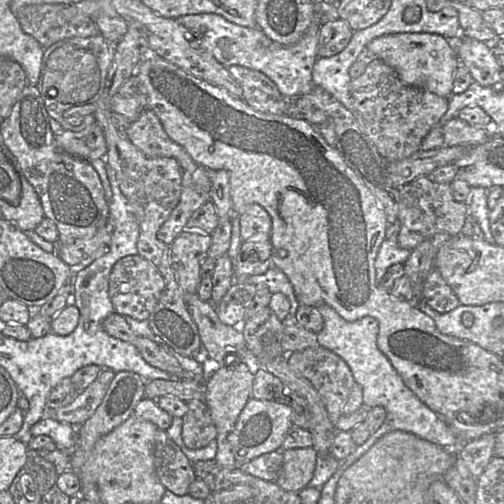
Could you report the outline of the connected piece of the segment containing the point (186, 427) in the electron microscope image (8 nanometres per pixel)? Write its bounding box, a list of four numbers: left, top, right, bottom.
[182,400,217,449]

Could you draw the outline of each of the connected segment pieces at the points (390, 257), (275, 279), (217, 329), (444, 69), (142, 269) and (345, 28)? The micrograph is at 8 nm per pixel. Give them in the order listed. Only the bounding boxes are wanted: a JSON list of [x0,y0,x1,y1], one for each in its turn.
[[374,220,411,283],[233,265,299,320],[185,293,262,375],[366,33,460,98],[109,255,165,320],[317,18,353,58]]

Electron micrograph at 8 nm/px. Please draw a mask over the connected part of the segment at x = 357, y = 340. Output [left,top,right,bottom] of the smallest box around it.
[307,304,461,489]

